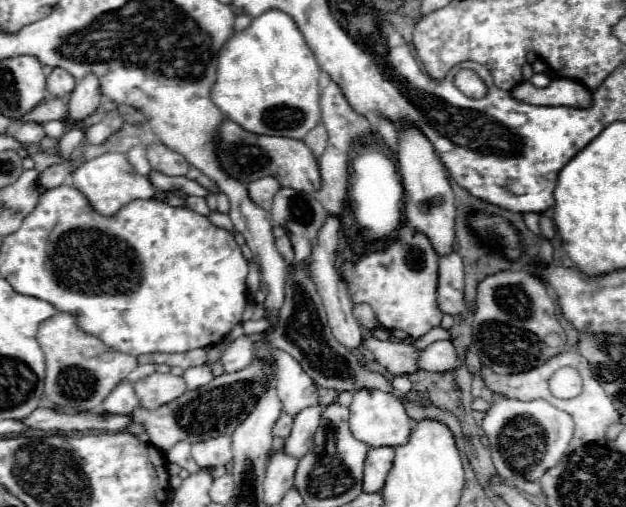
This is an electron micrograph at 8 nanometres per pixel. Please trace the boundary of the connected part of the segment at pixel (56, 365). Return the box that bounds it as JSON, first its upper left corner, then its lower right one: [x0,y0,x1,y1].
[37,312,137,412]

